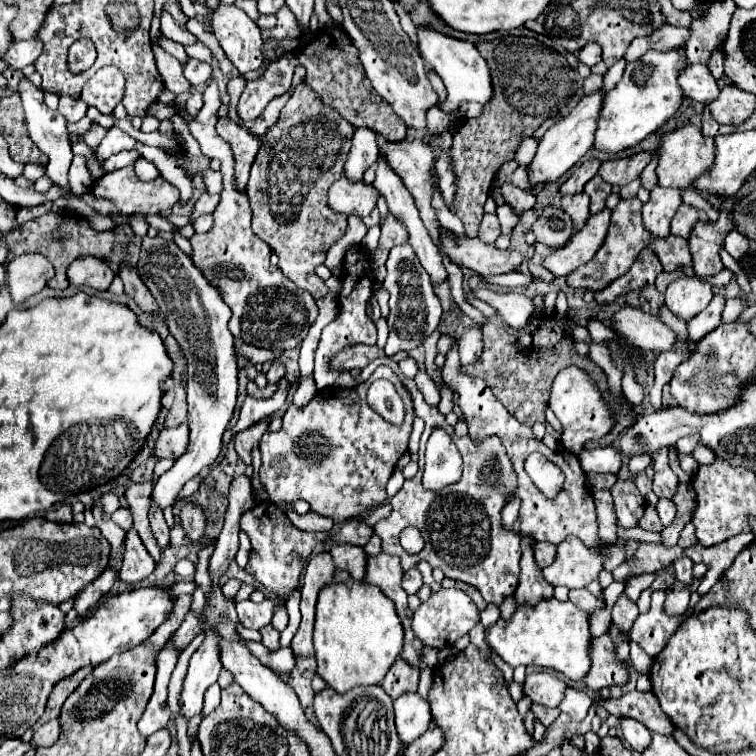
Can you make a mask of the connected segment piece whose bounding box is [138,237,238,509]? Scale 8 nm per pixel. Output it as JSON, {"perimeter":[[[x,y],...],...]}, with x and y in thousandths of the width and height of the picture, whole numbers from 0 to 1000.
{"perimeter":[[[190,313],[183,345],[183,361],[196,385],[212,403],[220,422],[225,443],[235,451],[246,478],[249,478],[249,565],[251,589],[246,599],[230,612],[225,623],[212,628],[204,642],[204,663],[220,673],[230,665],[233,655],[246,636],[259,631],[270,618],[275,618],[291,599],[294,573],[299,570],[315,520],[315,491],[312,491],[312,462],[310,446],[302,438],[304,409],[294,398],[291,388],[270,369],[270,364],[254,351],[251,340],[230,321],[212,313]]]}

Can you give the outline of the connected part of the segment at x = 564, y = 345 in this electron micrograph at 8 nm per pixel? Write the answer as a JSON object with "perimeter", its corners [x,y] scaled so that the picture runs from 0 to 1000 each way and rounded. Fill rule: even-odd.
{"perimeter":[[[661,417],[643,422],[638,430],[640,440],[640,467],[635,478],[616,483],[616,493],[624,499],[635,499],[646,507],[651,520],[664,530],[675,549],[680,549],[688,560],[704,565],[709,557],[722,560],[720,541],[725,538],[725,520],[730,515],[730,504],[741,488],[751,483],[767,483],[772,488],[780,485],[778,472],[767,472],[759,464],[759,448],[749,443],[746,433],[738,427],[733,440],[733,417],[717,417],[712,422],[701,422],[693,430],[693,443],[677,435]]]}

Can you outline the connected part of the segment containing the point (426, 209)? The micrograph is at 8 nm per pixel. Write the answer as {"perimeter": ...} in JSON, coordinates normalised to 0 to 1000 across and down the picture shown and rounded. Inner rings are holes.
{"perimeter":[[[537,184],[537,187],[529,187],[529,189],[505,189],[503,192],[503,205],[529,231],[537,250],[545,255],[545,261],[550,266],[550,274],[556,276],[556,287],[558,287],[561,298],[566,298],[566,306],[577,303],[579,300],[579,287],[577,287],[577,279],[571,274],[571,258],[577,253],[574,250],[574,234],[571,234],[574,202],[571,202],[569,192],[556,187],[556,184]]]}

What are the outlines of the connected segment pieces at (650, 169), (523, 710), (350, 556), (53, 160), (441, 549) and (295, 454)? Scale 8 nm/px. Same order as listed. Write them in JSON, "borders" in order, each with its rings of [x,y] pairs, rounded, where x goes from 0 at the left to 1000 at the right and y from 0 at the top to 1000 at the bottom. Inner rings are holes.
{"borders":[[[[868,204],[864,205],[862,213],[856,218],[847,231],[848,245],[853,250],[861,253],[870,242],[868,231],[868,221],[870,218],[870,209]]],[[[693,919],[688,927],[685,927],[685,943],[690,946],[690,951],[693,951],[693,959],[696,959],[696,964],[704,970],[704,964],[706,964],[706,959],[704,959],[704,940],[701,940],[701,935],[704,935],[704,927]]],[[[444,721],[437,729],[444,753],[460,755],[466,766],[479,769],[481,766],[485,745],[485,733],[480,724],[468,721]]],[[[29,104],[26,110],[26,128],[29,128],[29,139],[32,139],[32,152],[34,152],[34,168],[37,168],[37,179],[40,184],[53,194],[56,202],[63,205],[63,218],[61,218],[61,231],[82,250],[93,250],[90,242],[90,224],[95,216],[95,197],[93,197],[93,187],[87,179],[87,160],[85,155],[79,155],[74,147],[66,147],[58,136],[58,123],[45,115],[37,104]]],[[[601,578],[601,586],[614,610],[611,634],[606,636],[611,644],[566,649],[558,644],[558,620],[553,620],[550,631],[534,636],[534,644],[516,660],[519,676],[511,687],[503,687],[495,694],[495,705],[505,713],[505,729],[521,731],[532,739],[534,755],[548,753],[556,742],[566,742],[571,753],[582,750],[590,763],[630,776],[643,798],[661,803],[669,790],[680,787],[688,766],[688,710],[661,694],[661,676],[672,665],[672,655],[683,647],[683,626],[656,578],[638,586],[627,586],[622,578]],[[656,599],[661,602],[653,615],[656,631],[646,634],[638,620],[653,610]],[[540,694],[553,697],[563,716],[558,731],[553,734],[540,734],[526,716],[529,702]]],[[[500,485],[489,501],[519,504],[537,541],[532,562],[519,562],[489,541],[484,533],[489,504],[468,515],[439,512],[421,517],[402,541],[384,536],[373,552],[373,567],[352,570],[344,581],[347,615],[341,631],[360,665],[402,660],[410,665],[413,676],[437,684],[444,694],[511,665],[511,639],[524,610],[540,597],[548,541],[542,522],[516,485]]]]}

